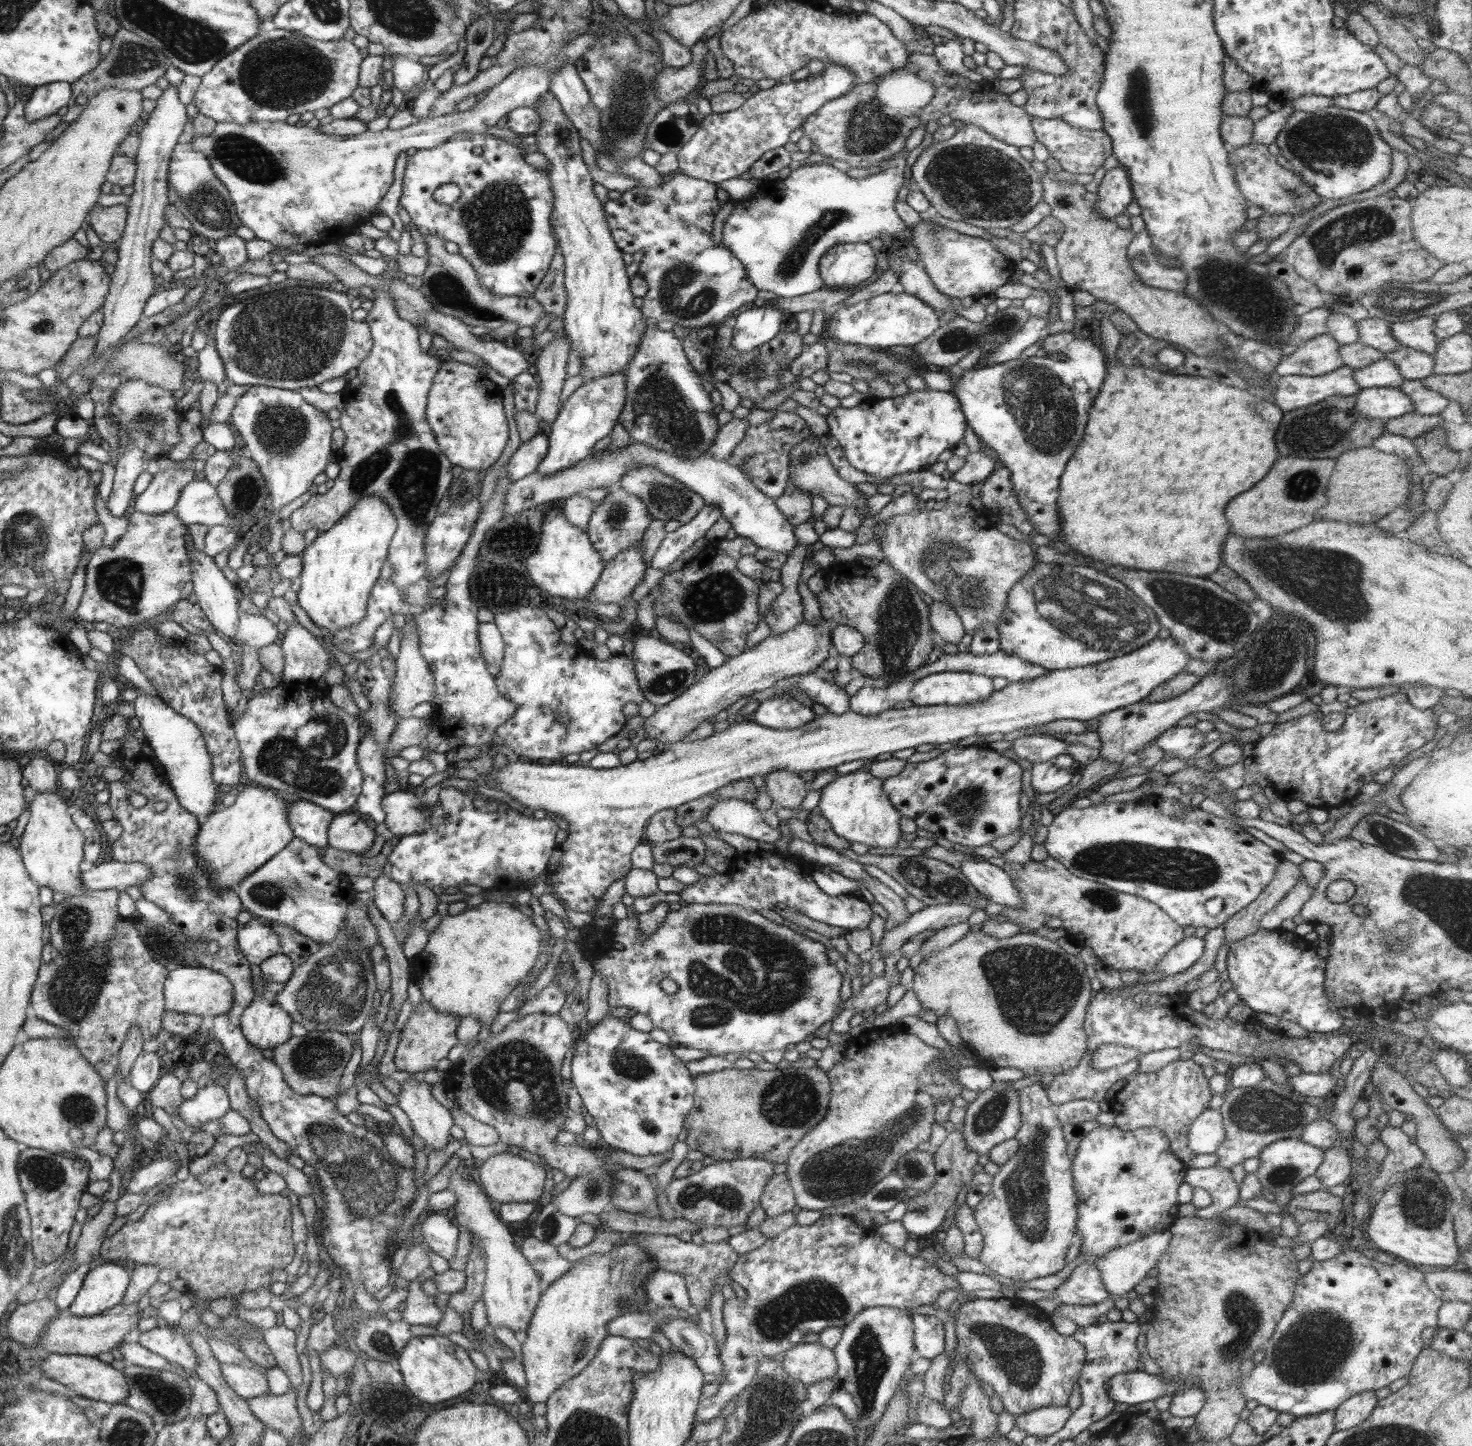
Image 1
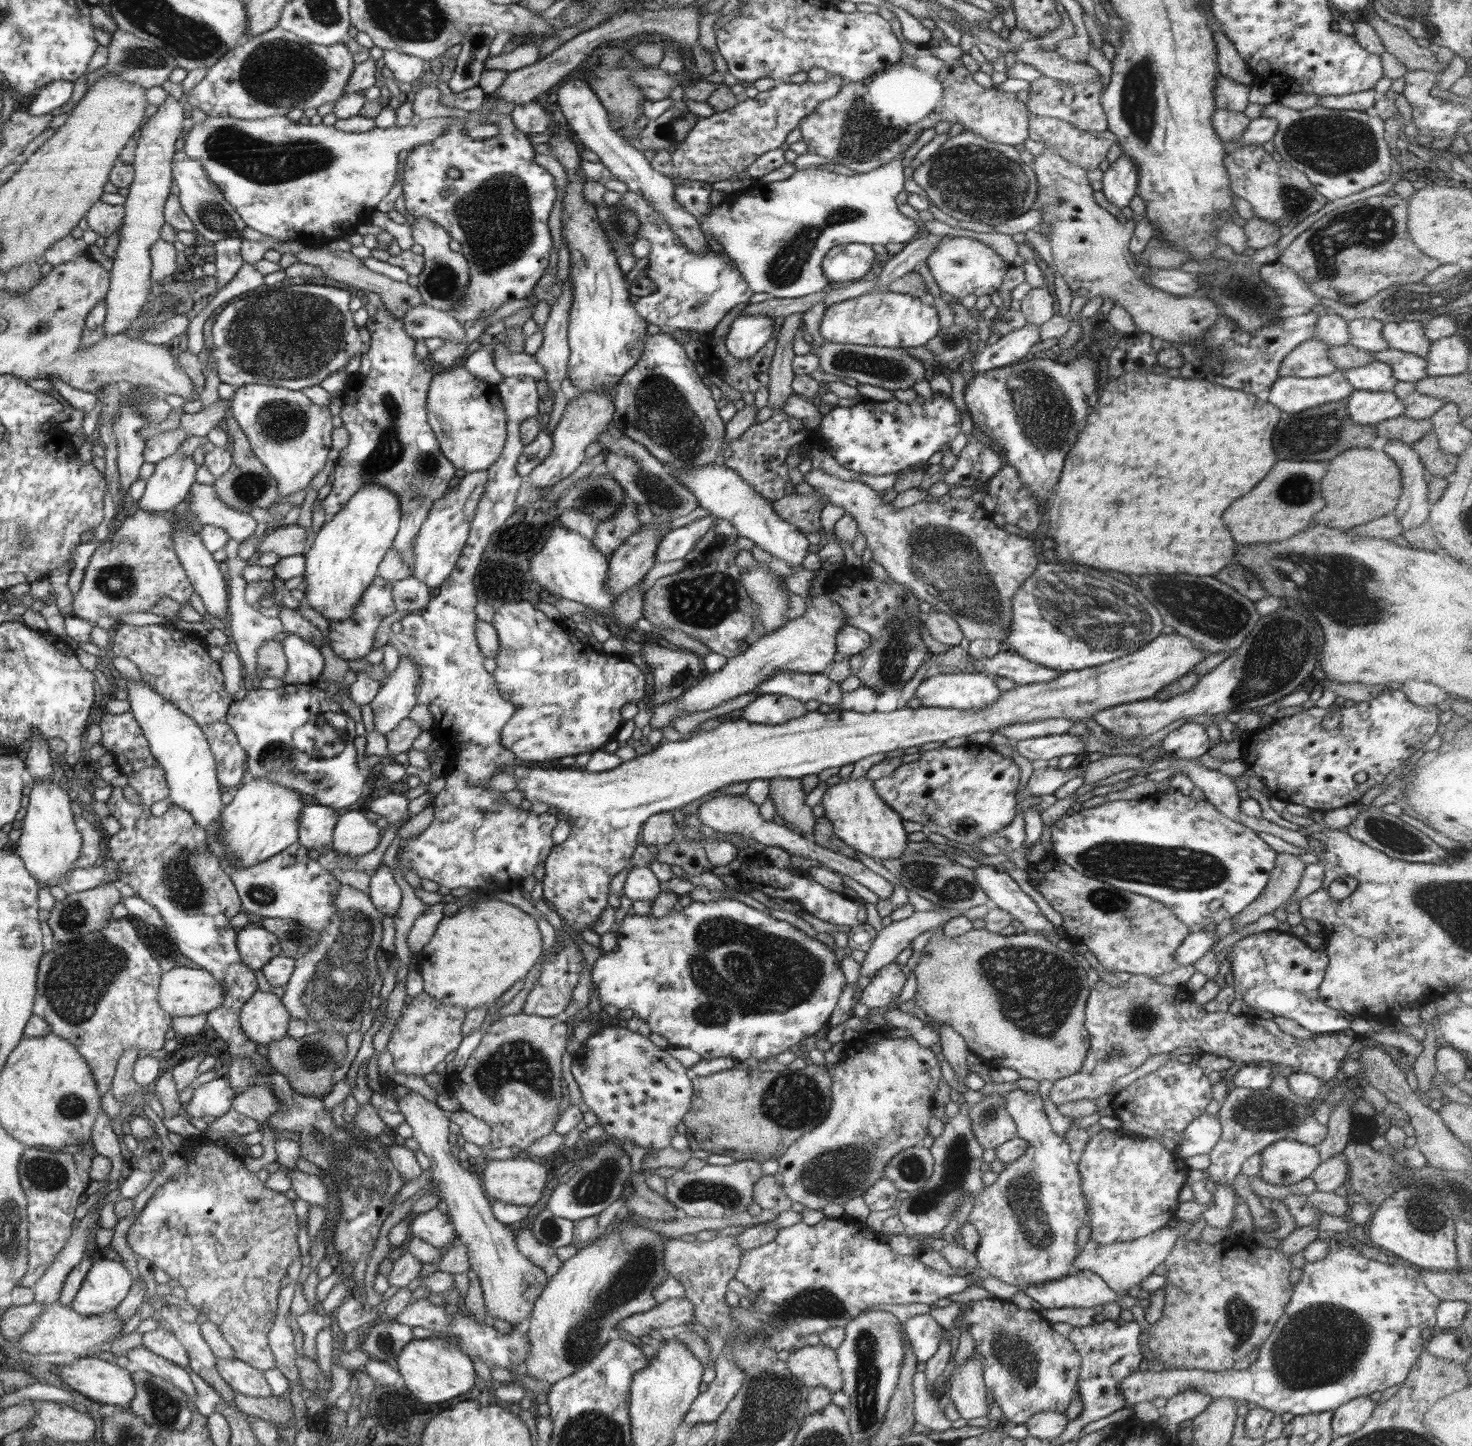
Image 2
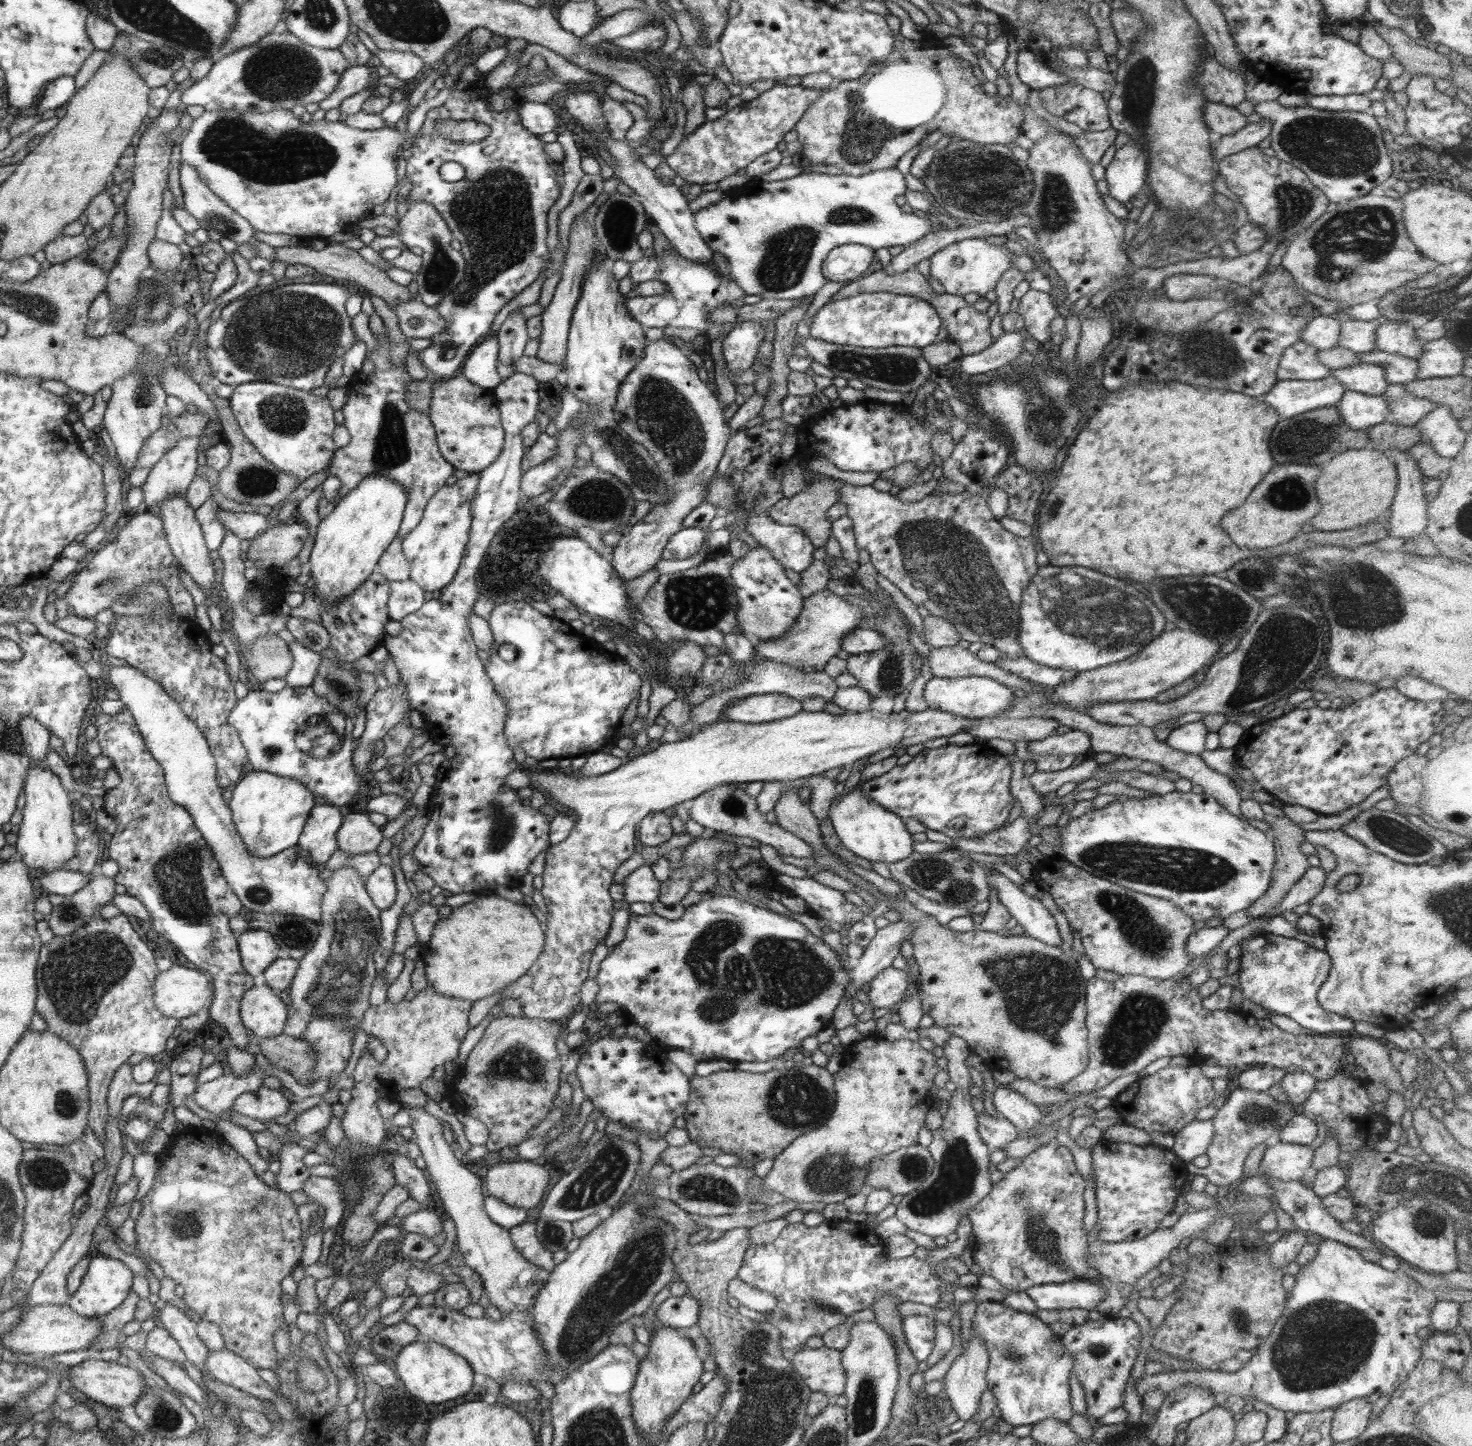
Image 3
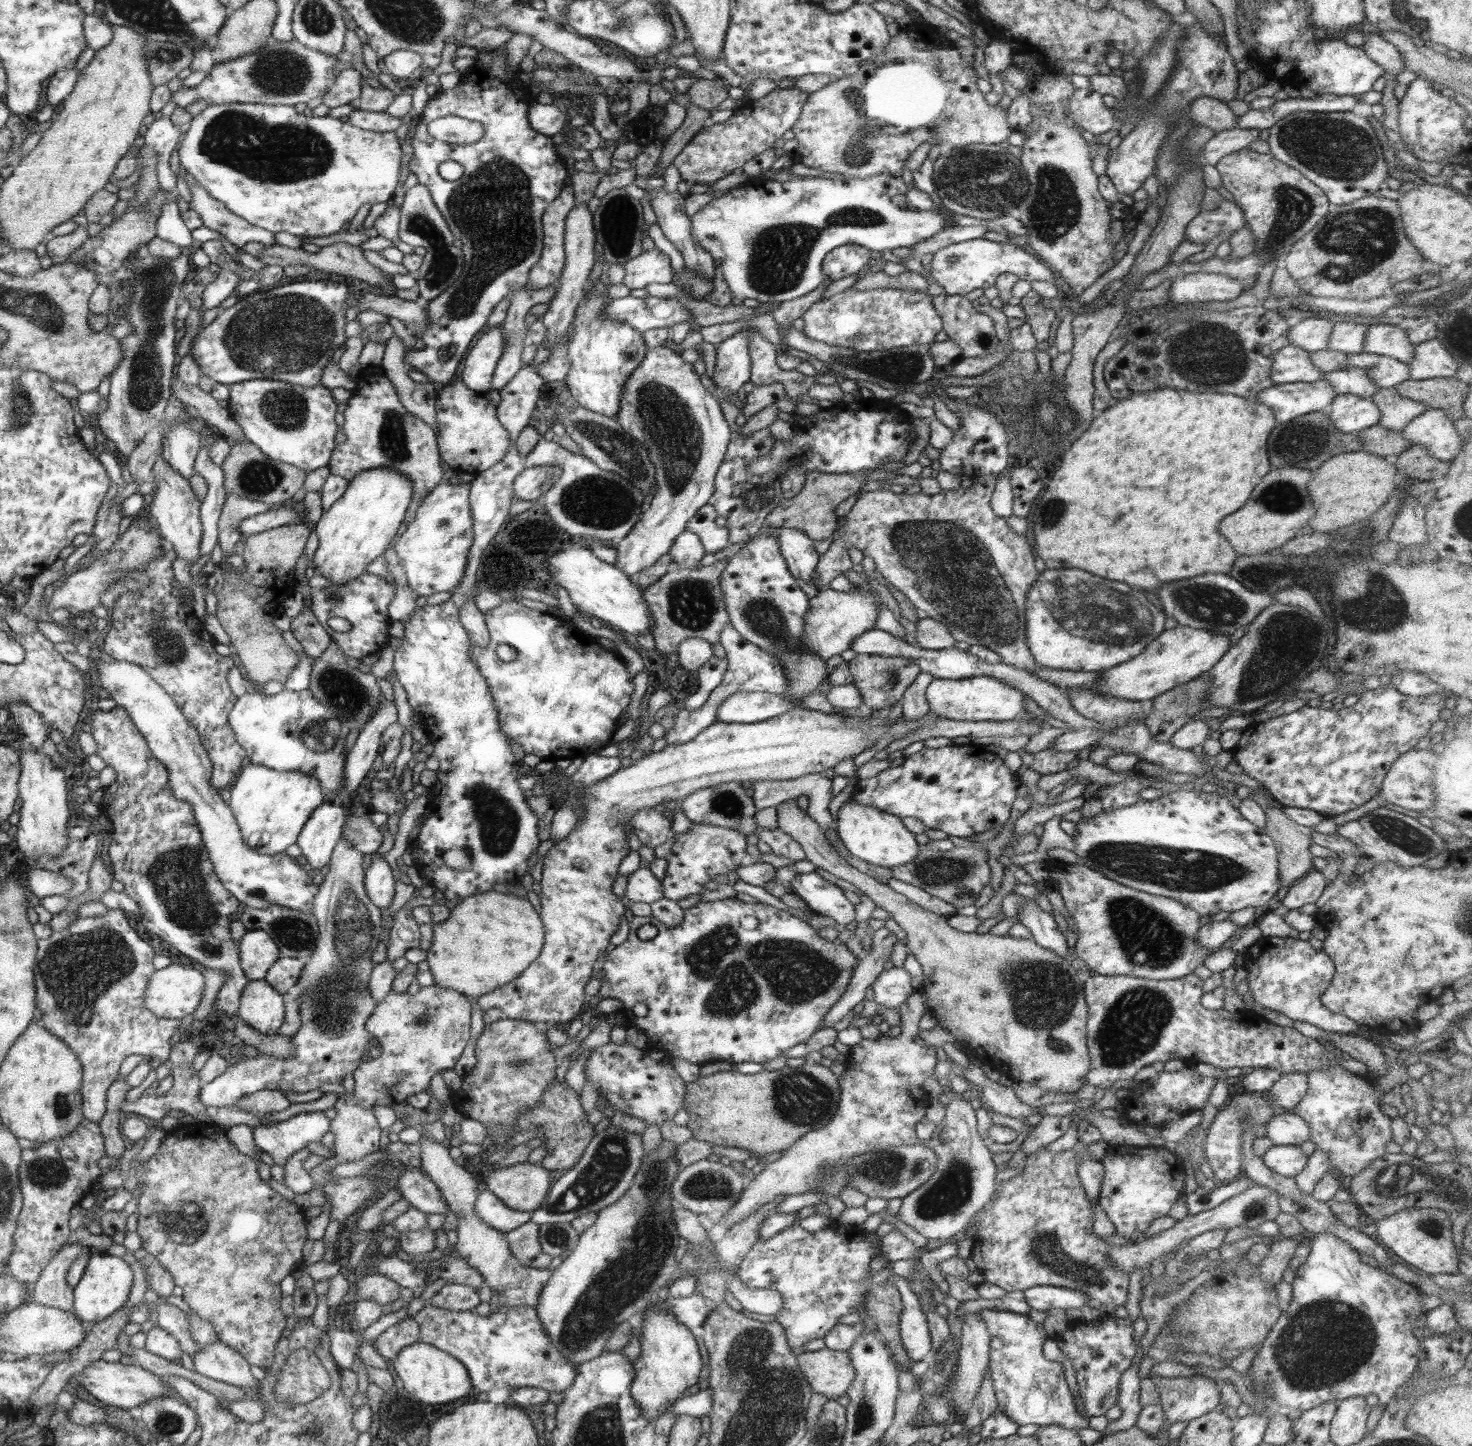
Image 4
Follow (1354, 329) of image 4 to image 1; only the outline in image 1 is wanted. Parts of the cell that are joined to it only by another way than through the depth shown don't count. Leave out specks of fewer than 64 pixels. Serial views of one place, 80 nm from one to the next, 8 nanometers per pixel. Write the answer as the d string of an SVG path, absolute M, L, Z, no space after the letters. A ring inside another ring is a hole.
M1368 317L1365 320L1356 322L1356 328L1358 328L1358 340L1364 346L1376 348L1384 354L1402 348L1400 342L1392 336L1390 323L1386 320Z

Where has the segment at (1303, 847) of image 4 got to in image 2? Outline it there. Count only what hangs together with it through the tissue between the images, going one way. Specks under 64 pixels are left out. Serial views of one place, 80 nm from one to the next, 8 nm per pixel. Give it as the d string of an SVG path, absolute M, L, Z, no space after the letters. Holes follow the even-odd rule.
M1278 853L1276 867L1270 874L1268 885L1242 912L1233 917L1234 933L1272 913L1286 903L1298 889L1307 864L1292 854Z

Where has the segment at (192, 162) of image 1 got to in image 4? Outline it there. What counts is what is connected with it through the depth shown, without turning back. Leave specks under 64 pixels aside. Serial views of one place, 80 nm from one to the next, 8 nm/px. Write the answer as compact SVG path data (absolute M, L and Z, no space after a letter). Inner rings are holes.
M190 173L184 174L184 180L192 194L189 208L200 215L206 228L220 232L241 251L250 242L259 242L266 247L276 245L275 233L258 228L229 211L223 202L216 200Z

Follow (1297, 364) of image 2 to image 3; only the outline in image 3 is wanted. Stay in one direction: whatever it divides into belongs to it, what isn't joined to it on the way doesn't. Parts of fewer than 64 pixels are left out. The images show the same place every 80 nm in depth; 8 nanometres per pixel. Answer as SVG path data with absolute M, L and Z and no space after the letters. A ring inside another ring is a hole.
M1300 340L1298 342L1294 342L1292 346L1286 348L1284 353L1282 353L1282 359L1280 359L1280 363L1278 364L1278 368L1276 369L1276 378L1280 381L1285 380L1322 380L1323 378L1329 377L1331 375L1330 368L1325 366L1318 360L1316 354L1319 351L1314 348L1314 346L1308 346L1308 344L1304 344L1304 341Z

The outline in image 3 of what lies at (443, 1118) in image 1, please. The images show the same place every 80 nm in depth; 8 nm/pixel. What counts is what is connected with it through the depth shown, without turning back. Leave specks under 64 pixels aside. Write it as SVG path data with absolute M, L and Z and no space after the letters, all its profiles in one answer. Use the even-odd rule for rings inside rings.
M408 1107L414 1131L413 1142L418 1144L421 1155L426 1162L425 1172L434 1187L438 1208L445 1217L454 1220L457 1239L466 1266L476 1271L483 1280L483 1290L491 1305L494 1305L502 1316L512 1312L528 1311L536 1303L537 1295L544 1288L550 1273L531 1262L528 1262L514 1246L507 1228L493 1221L484 1208L484 1179L481 1173L468 1169L465 1160L456 1159L450 1144L442 1135L442 1122L429 1114L424 1107Z

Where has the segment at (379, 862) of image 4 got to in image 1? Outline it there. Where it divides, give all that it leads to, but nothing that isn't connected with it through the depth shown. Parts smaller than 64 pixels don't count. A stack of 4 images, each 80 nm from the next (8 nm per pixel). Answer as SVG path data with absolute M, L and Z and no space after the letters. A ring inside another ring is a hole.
M383 874L374 880L371 893L373 903L378 907L382 916L391 923L391 926L404 916L405 890L391 876Z

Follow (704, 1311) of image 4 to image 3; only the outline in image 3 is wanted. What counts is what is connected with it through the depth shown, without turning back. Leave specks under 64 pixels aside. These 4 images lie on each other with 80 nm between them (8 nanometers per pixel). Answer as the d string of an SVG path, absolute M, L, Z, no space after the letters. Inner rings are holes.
M689 1295L670 1296L656 1310L655 1325L666 1325L674 1328L690 1328L698 1324L700 1304Z

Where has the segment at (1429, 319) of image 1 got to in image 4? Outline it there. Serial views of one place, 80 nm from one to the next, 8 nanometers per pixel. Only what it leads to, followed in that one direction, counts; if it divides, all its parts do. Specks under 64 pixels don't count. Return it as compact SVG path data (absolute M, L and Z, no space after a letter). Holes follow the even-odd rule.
M1376 324L1369 326L1364 335L1364 353L1388 356L1409 364L1414 359L1414 345L1408 340L1406 330L1396 324Z

